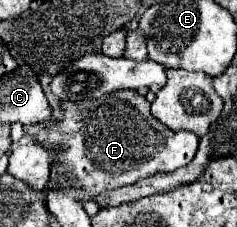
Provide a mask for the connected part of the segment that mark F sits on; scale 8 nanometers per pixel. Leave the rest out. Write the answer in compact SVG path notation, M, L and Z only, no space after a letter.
M132 89L116 91L100 99L64 101L62 109L64 119L56 127L44 129L42 125L30 125L24 127L24 133L36 137L46 149L56 151L52 167L58 173L68 171L78 179L78 187L90 195L132 185L158 171L176 171L196 155L198 135L192 135L192 131L168 131L150 113L150 103Z

